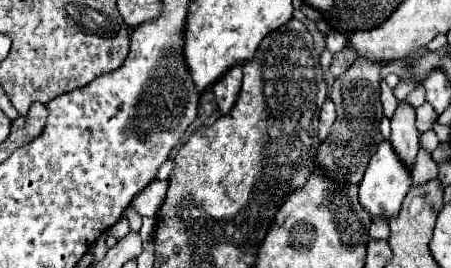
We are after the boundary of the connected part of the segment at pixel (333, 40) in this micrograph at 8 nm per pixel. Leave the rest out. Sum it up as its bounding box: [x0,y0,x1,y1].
[326,30,347,54]

